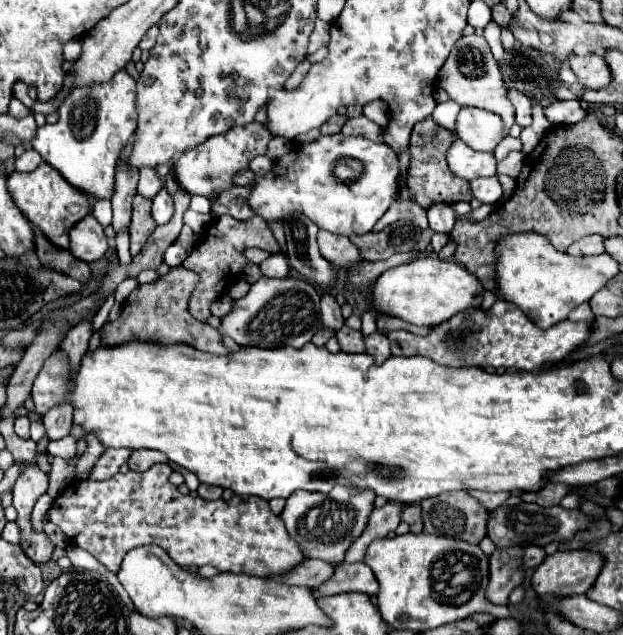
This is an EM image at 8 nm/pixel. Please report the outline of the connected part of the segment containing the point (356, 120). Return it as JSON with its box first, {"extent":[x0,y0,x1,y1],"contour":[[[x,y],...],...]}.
{"extent":[341,115,383,141],"contour":[[[359,115],[359,117],[353,117],[353,119],[347,119],[347,123],[345,123],[345,127],[343,127],[343,131],[341,131],[343,135],[353,135],[353,137],[367,137],[367,139],[371,139],[371,141],[383,141],[383,129],[377,125],[377,123],[373,123],[373,121],[369,121],[365,115]]]}

